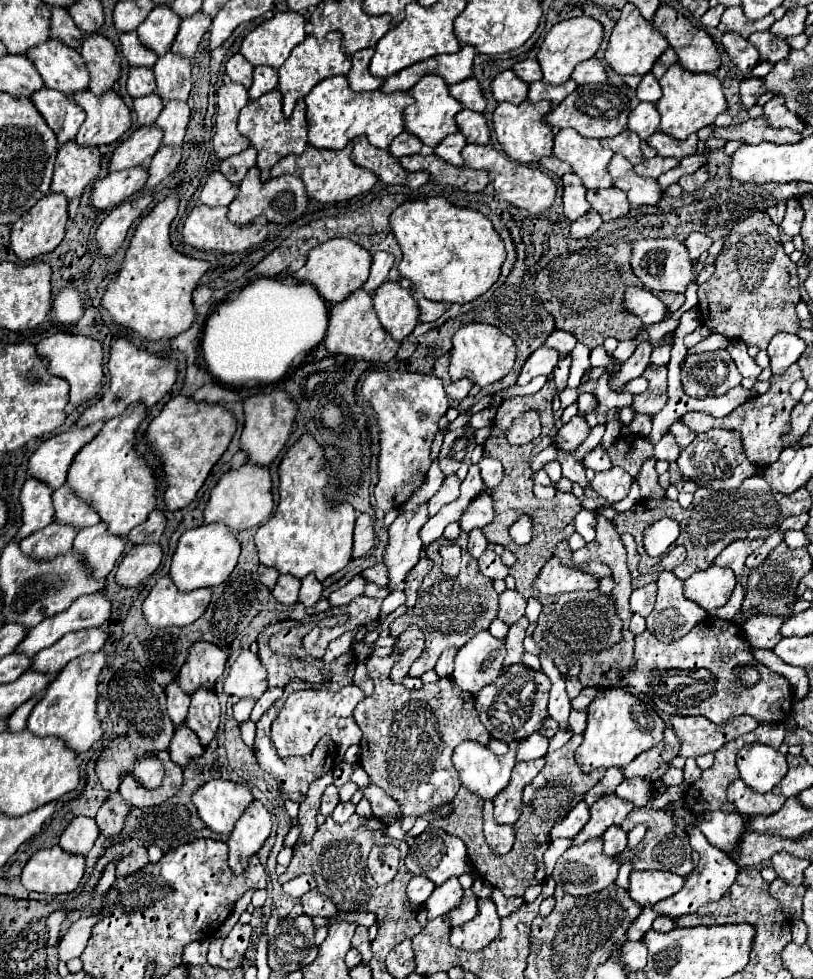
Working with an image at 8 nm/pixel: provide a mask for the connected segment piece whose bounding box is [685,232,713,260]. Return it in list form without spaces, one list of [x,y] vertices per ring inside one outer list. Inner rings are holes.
[[[700,232],[691,233],[691,236],[685,240],[685,246],[689,248],[689,252],[691,252],[691,258],[693,258],[693,260],[697,260],[697,258],[699,258],[699,256],[695,256],[693,252],[701,252],[701,254],[703,254],[703,252],[708,251],[712,243],[713,240],[711,240],[709,236]]]

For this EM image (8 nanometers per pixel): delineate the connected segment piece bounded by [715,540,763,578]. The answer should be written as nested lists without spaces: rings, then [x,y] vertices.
[[[735,540],[715,558],[715,564],[731,568],[735,572],[735,576],[741,578],[743,570],[745,570],[745,558],[761,544],[763,544],[763,540]]]

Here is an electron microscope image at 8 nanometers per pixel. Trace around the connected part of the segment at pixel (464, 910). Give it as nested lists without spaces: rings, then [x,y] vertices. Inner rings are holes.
[[[467,888],[465,896],[463,896],[463,904],[447,914],[449,920],[451,920],[451,926],[457,926],[457,924],[473,920],[473,916],[477,914],[477,900],[479,900],[477,894],[471,888]]]

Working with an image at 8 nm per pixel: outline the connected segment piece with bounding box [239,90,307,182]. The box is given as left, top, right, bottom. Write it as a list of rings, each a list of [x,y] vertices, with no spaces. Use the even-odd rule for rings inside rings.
[[[271,90],[269,94],[261,96],[259,100],[251,100],[239,116],[239,132],[251,140],[251,146],[257,148],[257,168],[260,170],[260,179],[269,180],[269,170],[281,158],[289,154],[303,154],[307,146],[307,120],[305,120],[305,102],[299,100],[291,118],[285,118],[281,112],[281,92]]]

